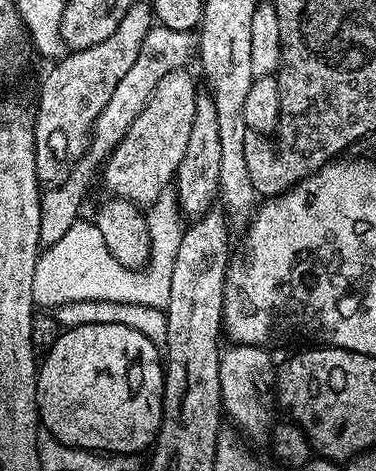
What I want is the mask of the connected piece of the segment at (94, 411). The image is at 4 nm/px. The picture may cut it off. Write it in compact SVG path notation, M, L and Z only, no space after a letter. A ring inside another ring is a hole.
M119 323L65 329L37 370L39 421L56 441L105 455L148 450L161 426L165 370L158 346Z

